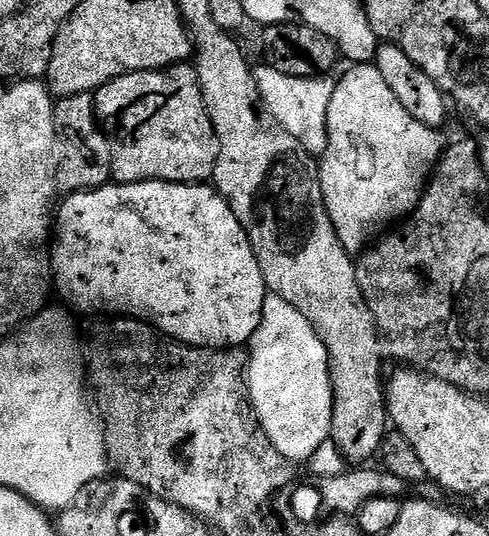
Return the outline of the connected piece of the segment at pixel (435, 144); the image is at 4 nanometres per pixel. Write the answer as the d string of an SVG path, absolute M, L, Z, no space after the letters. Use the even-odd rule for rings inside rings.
M374 63L348 68L348 72L338 78L329 104L328 146L321 157L319 177L337 238L347 252L359 254L372 242L378 241L392 227L390 224L394 220L402 221L415 211L445 151L445 143L436 129L417 122L417 118L397 102L393 90L389 90Z

